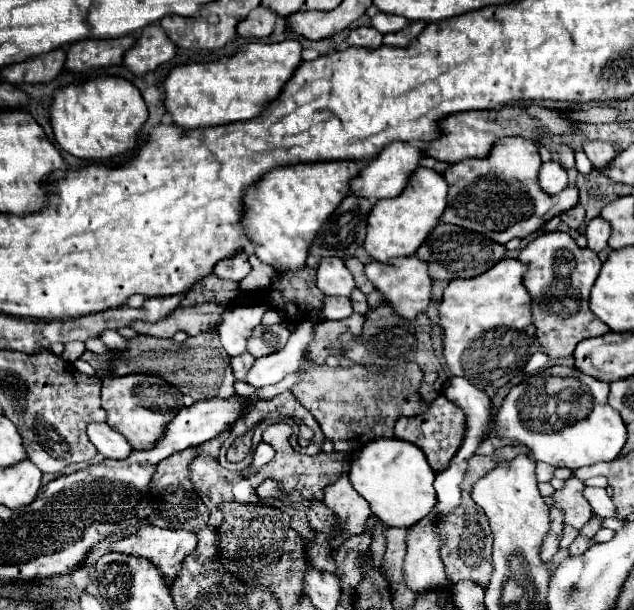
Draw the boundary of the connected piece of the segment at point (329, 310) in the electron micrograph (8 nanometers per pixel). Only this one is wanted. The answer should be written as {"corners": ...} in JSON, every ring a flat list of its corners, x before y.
{"corners":[[326,297,322,313,324,313,324,319,340,321,352,315,352,303,348,297]]}

